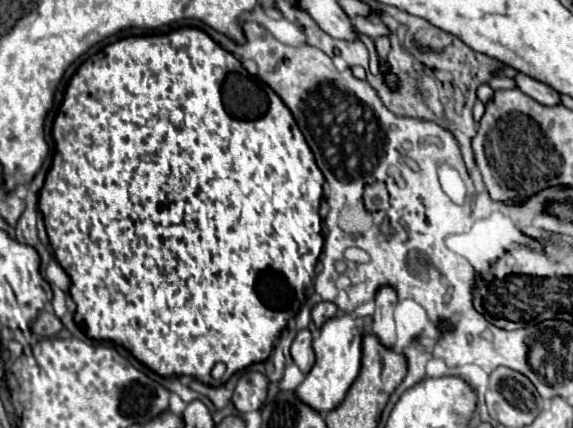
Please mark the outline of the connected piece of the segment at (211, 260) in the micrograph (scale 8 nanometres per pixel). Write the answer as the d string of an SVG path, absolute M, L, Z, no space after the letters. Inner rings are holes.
M180 27L170 33L148 37L124 37L106 45L80 65L68 83L64 101L52 125L56 157L46 175L38 209L44 217L56 261L68 273L72 283L70 295L76 301L76 323L90 339L122 345L140 363L162 377L190 375L212 387L224 383L236 371L268 359L274 339L306 301L304 289L312 283L314 267L324 245L322 219L318 213L324 175L290 109L286 109L276 93L272 93L272 99L274 109L270 105L270 95L260 81L252 77L230 51L222 49L212 37L196 27ZM216 361L226 363L222 381L210 377L210 369Z

